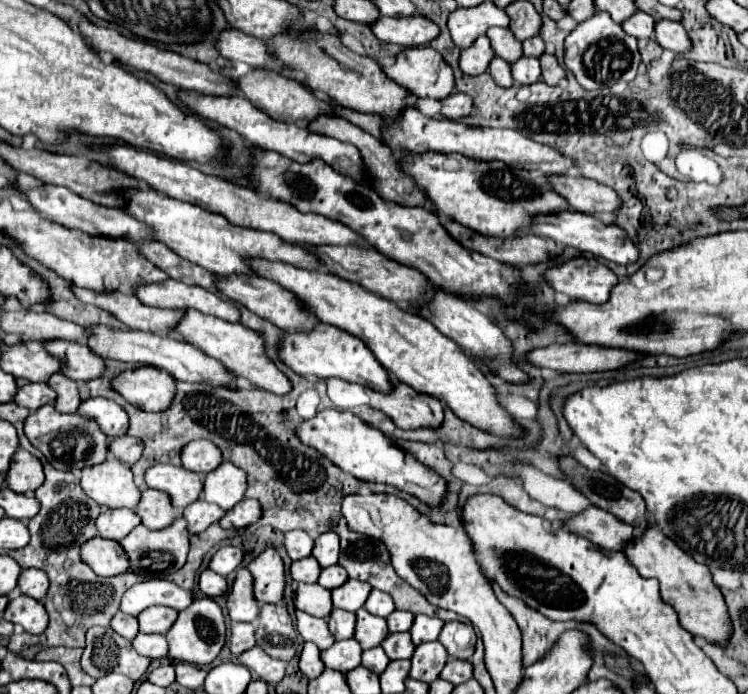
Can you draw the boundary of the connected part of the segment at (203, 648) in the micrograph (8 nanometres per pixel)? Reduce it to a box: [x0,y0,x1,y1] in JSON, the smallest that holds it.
[166,597,228,665]

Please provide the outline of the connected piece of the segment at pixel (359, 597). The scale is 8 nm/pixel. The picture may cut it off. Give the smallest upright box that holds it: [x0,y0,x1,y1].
[332,579,372,611]

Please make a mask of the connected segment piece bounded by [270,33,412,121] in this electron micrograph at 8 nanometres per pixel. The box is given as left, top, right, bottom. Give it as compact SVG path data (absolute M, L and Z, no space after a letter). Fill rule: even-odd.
M314 33L302 37L292 35L276 35L272 39L270 53L276 55L284 67L290 71L304 71L306 85L314 91L324 91L330 99L334 99L342 107L350 107L360 113L378 113L384 119L398 119L404 109L408 109L408 97L412 95L408 89L400 87L392 79L388 79L382 67L370 59L362 57L348 47L342 45L340 37L332 33Z

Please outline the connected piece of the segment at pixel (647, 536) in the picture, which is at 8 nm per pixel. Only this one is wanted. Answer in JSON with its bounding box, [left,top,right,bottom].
[624,525,732,645]

